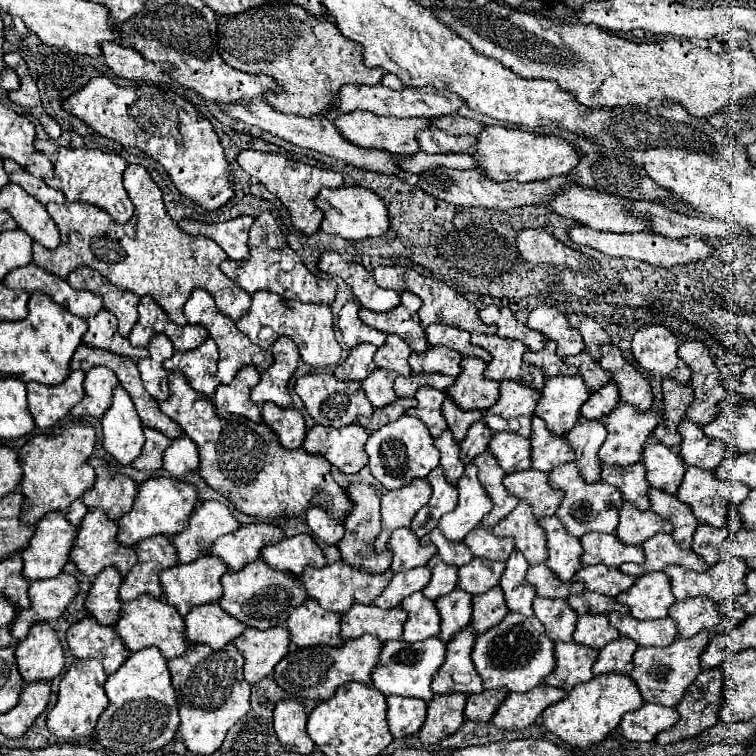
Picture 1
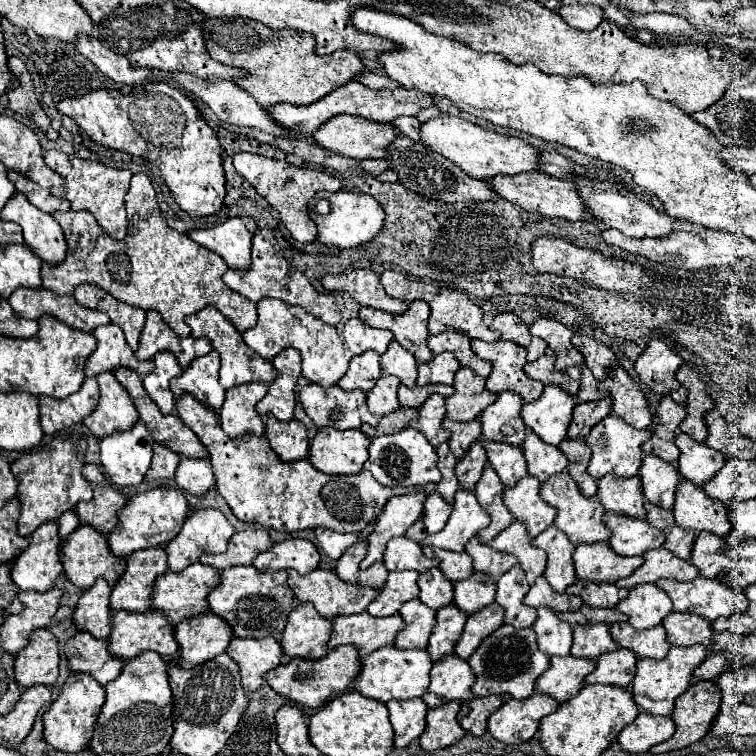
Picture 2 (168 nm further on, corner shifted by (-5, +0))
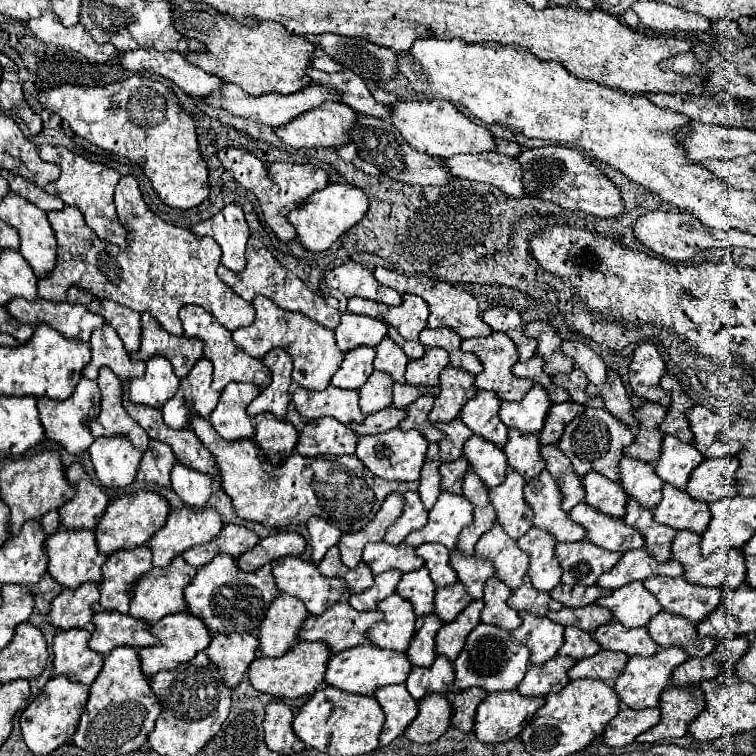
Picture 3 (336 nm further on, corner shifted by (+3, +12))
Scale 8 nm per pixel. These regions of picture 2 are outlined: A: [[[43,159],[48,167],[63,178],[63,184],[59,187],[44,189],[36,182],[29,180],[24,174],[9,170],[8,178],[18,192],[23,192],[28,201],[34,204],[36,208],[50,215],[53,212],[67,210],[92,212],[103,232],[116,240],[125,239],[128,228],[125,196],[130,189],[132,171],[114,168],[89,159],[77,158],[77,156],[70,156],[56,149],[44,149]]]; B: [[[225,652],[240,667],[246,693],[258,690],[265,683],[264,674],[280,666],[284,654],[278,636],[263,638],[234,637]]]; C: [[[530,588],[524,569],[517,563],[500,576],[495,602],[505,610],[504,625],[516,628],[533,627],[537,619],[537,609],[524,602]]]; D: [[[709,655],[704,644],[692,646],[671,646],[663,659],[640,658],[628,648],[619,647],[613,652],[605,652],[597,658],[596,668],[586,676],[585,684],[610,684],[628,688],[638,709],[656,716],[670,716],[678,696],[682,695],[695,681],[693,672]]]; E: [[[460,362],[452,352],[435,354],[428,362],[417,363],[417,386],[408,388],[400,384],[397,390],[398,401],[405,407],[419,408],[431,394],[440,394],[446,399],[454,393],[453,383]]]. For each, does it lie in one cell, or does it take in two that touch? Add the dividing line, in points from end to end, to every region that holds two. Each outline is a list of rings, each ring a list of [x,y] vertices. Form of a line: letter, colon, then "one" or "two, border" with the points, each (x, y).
A: two, border (50, 189), (49, 191), (53, 195), (63, 197), (70, 204), (71, 209)
B: one
C: one
D: two, border (637, 657), (634, 675), (628, 687)
E: two, border (417, 385), (438, 382), (452, 385)

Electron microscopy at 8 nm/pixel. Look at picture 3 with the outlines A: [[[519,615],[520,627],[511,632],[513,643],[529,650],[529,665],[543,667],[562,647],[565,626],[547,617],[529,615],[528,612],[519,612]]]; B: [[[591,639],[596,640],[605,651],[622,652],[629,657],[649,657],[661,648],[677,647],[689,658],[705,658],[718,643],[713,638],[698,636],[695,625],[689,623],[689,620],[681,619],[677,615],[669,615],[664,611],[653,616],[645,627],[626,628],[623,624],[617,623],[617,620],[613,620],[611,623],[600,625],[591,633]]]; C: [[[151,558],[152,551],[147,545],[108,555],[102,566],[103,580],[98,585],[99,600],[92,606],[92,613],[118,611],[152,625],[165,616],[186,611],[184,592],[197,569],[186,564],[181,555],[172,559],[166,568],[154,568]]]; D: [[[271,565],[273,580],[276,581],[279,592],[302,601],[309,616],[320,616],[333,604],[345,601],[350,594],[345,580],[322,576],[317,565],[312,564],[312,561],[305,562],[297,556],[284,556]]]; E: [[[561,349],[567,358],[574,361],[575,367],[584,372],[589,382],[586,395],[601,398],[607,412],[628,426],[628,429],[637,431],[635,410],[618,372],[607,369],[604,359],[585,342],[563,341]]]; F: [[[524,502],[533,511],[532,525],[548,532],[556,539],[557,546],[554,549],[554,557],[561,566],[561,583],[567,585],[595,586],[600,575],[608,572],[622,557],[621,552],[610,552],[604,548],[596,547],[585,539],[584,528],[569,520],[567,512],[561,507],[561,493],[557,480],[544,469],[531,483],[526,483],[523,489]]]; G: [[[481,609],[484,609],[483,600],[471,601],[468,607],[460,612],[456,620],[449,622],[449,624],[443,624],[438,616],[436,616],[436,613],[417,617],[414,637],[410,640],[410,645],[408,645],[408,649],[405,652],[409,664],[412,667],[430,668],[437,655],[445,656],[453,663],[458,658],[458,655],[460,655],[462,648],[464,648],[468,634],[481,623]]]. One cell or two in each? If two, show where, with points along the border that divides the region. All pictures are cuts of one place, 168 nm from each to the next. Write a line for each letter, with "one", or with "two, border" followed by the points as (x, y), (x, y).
A: one
B: two, border (645, 627), (647, 634), (659, 648)
C: two, border (153, 567), (135, 582), (128, 604), (128, 613)
D: one
E: two, border (609, 370), (606, 373), (606, 378), (600, 384), (589, 383)
F: two, border (585, 539), (575, 542), (557, 543)
G: two, border (443, 624), (434, 636), (434, 652), (436, 655)

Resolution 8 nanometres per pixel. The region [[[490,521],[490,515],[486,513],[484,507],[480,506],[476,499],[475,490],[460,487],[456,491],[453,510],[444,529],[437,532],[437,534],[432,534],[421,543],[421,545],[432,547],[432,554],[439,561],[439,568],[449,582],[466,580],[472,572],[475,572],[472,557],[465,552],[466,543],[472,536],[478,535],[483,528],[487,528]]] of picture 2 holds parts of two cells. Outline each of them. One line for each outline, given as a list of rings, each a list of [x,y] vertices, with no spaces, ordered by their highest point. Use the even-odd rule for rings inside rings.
[[[460,487],[456,491],[453,510],[444,529],[429,536],[421,545],[464,552],[468,540],[487,528],[490,521],[490,515],[476,499],[475,490]]]
[[[432,547],[432,554],[439,561],[439,568],[449,582],[466,580],[472,572],[475,572],[472,557],[465,551],[459,553]]]

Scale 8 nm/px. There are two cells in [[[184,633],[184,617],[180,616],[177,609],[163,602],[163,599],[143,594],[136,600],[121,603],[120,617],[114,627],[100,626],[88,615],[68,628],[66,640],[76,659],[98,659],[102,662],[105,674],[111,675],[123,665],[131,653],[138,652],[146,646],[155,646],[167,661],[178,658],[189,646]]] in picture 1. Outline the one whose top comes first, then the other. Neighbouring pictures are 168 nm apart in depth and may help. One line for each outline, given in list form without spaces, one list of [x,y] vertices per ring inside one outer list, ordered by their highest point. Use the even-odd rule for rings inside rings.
[[[143,594],[136,600],[121,603],[120,617],[114,624],[114,631],[121,637],[123,646],[128,651],[135,653],[146,646],[155,646],[167,661],[181,656],[189,646],[184,635],[184,617],[181,617],[178,610],[171,604],[149,594]]]
[[[91,615],[68,628],[66,640],[76,659],[100,660],[107,675],[114,674],[132,653],[123,646],[123,641],[115,633],[114,627],[100,626]]]

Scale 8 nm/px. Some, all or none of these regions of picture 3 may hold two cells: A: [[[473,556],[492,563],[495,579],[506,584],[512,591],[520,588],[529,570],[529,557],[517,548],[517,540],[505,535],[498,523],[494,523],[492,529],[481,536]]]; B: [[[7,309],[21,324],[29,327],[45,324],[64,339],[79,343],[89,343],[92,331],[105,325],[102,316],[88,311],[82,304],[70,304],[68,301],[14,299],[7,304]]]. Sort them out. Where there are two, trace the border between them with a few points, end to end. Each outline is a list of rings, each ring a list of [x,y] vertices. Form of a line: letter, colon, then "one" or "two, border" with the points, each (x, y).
A: one
B: one

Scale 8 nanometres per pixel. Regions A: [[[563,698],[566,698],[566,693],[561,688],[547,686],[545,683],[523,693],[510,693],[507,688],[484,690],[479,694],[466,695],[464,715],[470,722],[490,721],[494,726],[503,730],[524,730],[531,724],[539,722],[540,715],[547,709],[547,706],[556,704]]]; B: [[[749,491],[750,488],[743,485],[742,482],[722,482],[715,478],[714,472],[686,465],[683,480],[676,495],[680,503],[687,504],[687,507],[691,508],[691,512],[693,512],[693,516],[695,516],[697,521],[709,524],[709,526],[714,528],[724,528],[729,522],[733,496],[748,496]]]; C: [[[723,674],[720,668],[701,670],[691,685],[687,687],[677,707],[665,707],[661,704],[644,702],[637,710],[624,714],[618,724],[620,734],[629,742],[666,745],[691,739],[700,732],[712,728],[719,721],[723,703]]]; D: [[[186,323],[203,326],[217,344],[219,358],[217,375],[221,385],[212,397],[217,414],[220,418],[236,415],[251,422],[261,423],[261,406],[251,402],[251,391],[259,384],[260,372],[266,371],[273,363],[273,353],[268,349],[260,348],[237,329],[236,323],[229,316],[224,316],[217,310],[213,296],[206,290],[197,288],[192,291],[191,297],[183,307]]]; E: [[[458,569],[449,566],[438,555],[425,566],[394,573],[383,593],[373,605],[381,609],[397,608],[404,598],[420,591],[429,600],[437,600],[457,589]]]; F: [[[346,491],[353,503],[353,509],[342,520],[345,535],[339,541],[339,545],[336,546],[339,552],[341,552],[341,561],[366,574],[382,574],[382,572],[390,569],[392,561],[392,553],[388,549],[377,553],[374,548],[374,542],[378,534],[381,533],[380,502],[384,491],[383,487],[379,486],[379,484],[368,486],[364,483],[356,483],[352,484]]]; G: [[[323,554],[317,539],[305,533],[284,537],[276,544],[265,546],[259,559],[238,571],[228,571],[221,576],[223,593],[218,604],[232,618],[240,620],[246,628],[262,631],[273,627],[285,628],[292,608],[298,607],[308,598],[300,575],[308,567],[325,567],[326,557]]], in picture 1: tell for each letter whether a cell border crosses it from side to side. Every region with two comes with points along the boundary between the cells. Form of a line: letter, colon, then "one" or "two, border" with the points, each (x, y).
A: two, border (509, 692), (494, 711), (490, 721)
B: one
C: two, border (676, 707), (678, 714), (676, 722), (661, 731), (654, 738), (654, 741)
D: two, border (259, 373), (252, 365), (245, 365), (230, 382), (221, 385)
E: two, border (426, 564), (430, 575), (428, 582), (420, 591)
F: one
G: two, border (259, 559), (262, 559), (275, 569), (290, 572), (299, 577)

